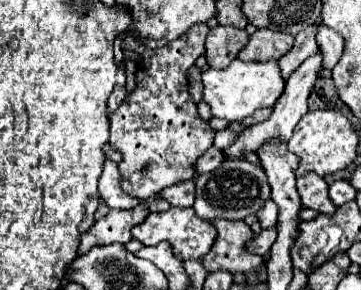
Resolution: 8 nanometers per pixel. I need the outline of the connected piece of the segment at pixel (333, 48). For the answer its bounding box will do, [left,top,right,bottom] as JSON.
[317,24,345,70]

